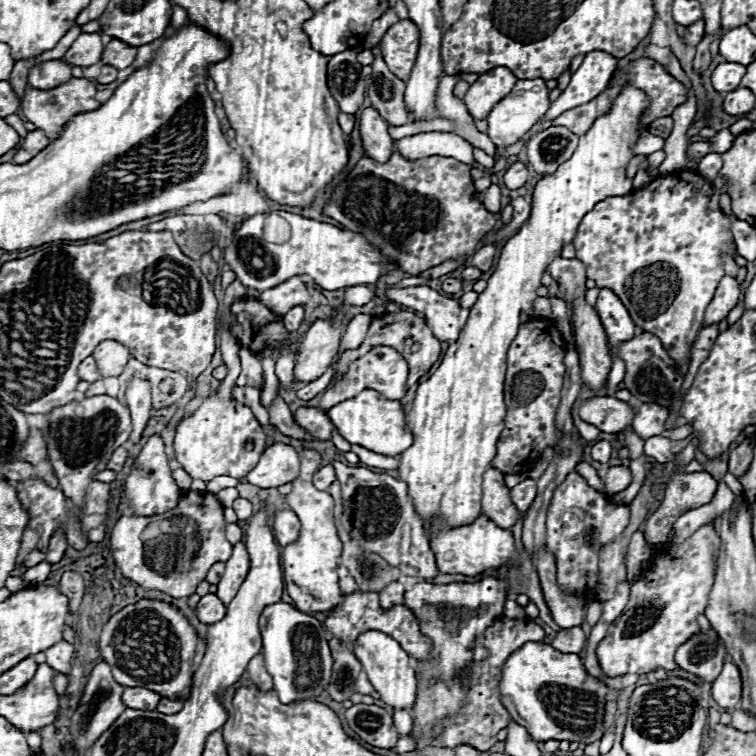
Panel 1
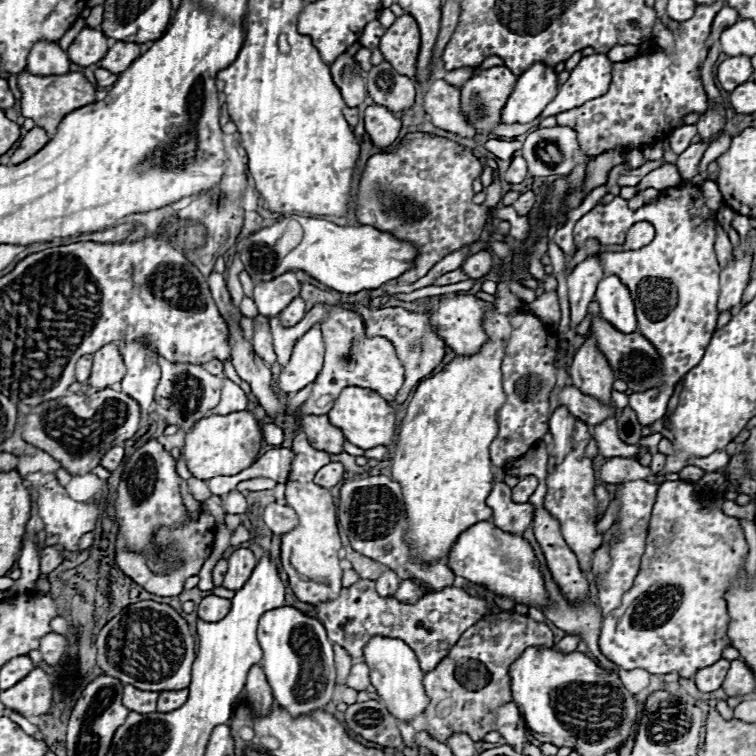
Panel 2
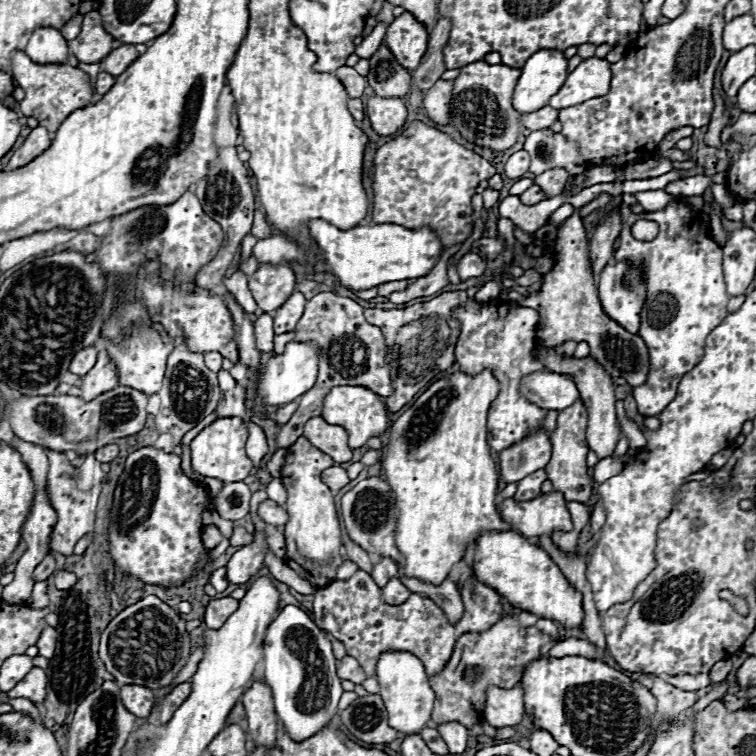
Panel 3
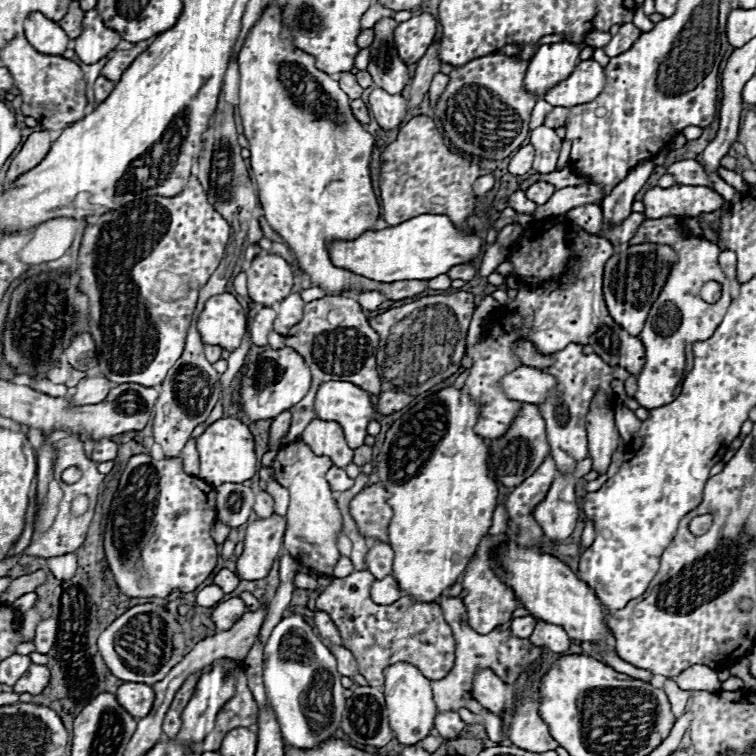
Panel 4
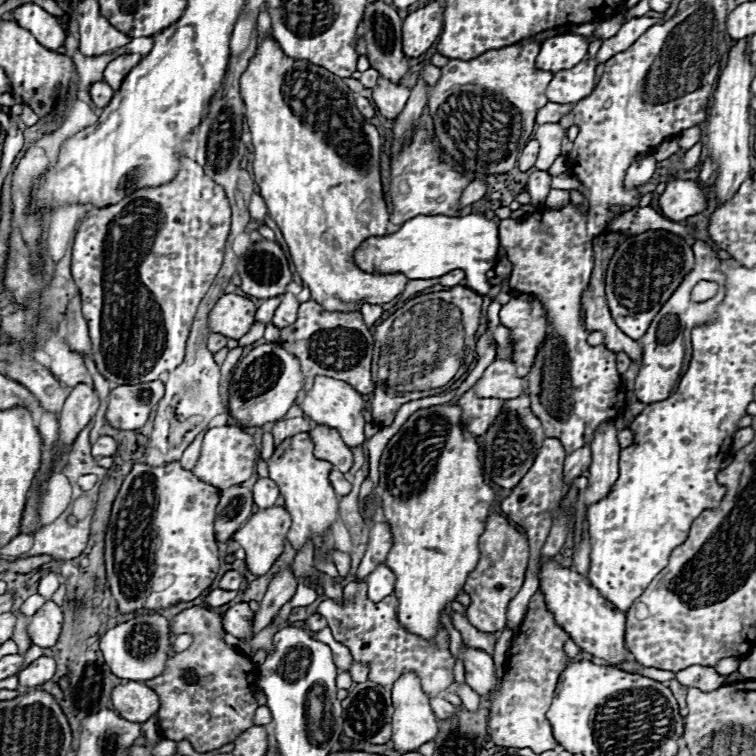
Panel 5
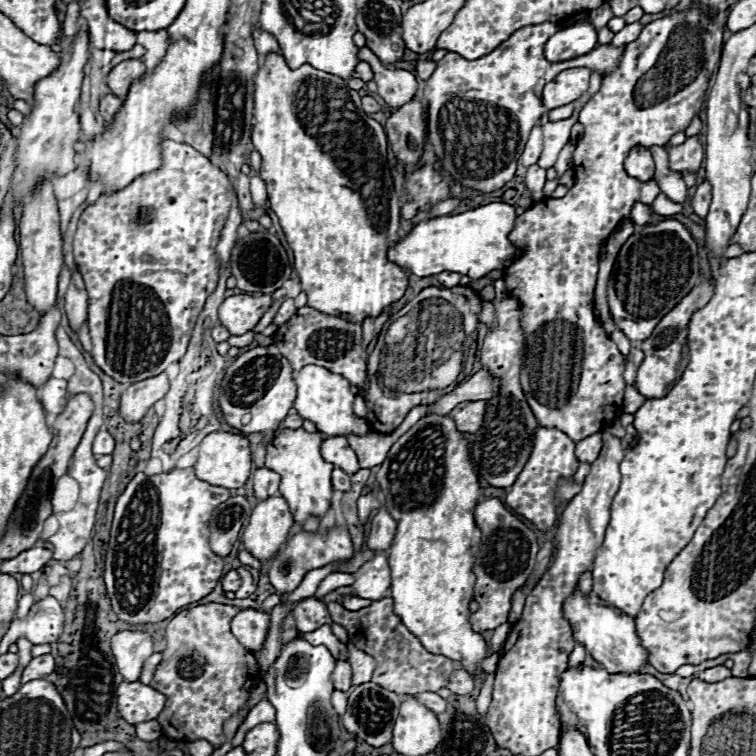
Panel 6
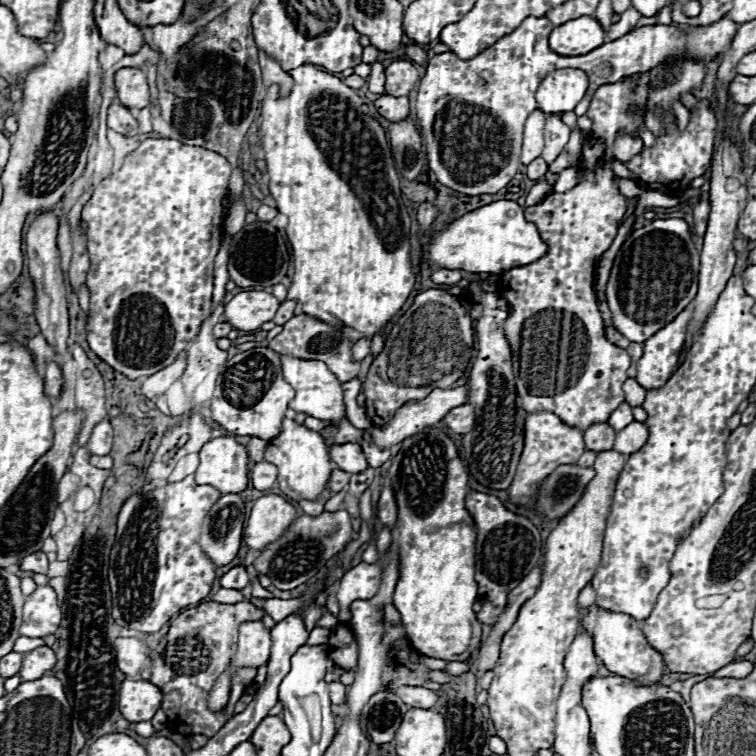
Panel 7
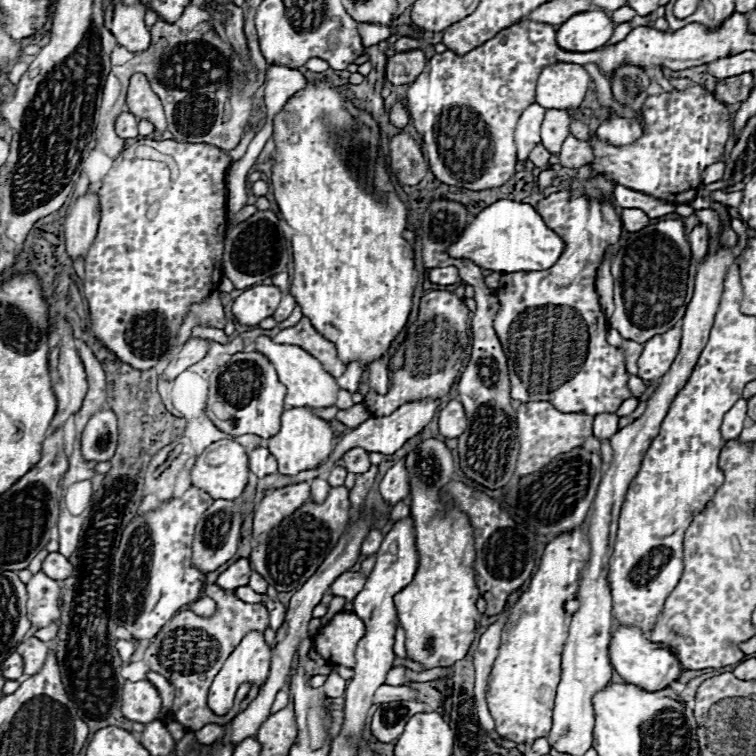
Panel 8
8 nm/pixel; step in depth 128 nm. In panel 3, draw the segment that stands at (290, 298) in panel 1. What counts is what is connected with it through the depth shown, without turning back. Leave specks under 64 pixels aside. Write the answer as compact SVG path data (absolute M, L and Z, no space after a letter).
M260 266L248 286L260 310L272 312L294 294L296 278L290 266Z

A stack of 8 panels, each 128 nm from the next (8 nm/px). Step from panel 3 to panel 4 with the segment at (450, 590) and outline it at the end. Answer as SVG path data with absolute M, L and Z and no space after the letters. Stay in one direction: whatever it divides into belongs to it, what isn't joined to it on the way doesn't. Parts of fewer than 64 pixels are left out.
M440 596L438 604L442 606L444 618L452 626L452 632L456 638L454 668L442 680L432 680L434 702L438 706L438 712L456 712L458 708L464 706L464 694L472 690L472 680L480 668L490 668L506 684L514 684L522 676L526 666L530 666L542 654L540 646L534 646L528 638L514 636L510 630L496 628L496 630L492 630L492 636L476 634L466 624L466 608L462 604L462 598L458 598L458 596L446 596L446 598Z

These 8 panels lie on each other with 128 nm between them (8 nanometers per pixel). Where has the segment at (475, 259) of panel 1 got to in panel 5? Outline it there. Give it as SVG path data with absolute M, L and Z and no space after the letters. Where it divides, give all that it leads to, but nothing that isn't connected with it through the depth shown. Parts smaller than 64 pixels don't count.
M452 270L452 272L444 274L444 278L440 278L440 284L452 288L452 286L458 286L462 280L464 280L464 272L462 270Z

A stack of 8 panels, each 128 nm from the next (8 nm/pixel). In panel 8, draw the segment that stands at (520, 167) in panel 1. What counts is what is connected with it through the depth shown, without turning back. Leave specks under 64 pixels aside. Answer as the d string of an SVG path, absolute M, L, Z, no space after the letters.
M528 106L516 126L516 144L518 144L518 160L528 160L532 148L540 144L540 122L544 120L544 108L542 106Z

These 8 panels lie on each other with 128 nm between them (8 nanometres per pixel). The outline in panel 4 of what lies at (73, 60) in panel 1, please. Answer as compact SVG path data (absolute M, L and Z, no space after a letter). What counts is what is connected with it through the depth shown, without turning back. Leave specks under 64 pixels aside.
M88 10L82 22L82 34L76 38L74 52L84 64L94 64L108 56L108 52L112 52L120 40L122 38L114 30L102 24L102 18L96 10Z

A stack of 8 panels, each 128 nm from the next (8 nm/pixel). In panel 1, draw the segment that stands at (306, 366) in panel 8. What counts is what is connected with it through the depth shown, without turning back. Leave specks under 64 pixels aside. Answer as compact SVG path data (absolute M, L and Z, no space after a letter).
M362 390L358 396L344 400L328 410L332 424L350 444L364 446L376 454L400 456L408 446L412 446L414 436L406 428L406 416L398 400L388 400L376 390Z

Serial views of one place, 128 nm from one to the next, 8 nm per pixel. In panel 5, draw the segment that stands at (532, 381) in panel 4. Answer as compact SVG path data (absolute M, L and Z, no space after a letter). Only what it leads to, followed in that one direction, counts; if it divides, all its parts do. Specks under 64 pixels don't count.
M494 360L476 382L476 394L482 398L512 400L526 392L528 382L526 378L516 376L516 364L512 360Z

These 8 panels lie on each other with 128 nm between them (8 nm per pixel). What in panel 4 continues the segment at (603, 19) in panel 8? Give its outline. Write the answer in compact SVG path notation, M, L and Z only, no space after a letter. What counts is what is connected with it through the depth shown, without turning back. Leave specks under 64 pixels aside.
M570 42L544 44L530 58L524 88L532 96L544 96L552 86L560 84L576 68L580 46Z

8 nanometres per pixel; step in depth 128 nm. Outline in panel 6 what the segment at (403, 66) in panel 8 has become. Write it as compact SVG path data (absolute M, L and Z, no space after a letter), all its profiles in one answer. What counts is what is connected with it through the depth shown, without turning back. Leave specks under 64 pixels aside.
M367 47L359 49L358 58L370 64L374 72L374 80L378 84L378 96L390 106L400 108L404 102L410 102L416 94L416 78L408 70L388 70L377 56Z

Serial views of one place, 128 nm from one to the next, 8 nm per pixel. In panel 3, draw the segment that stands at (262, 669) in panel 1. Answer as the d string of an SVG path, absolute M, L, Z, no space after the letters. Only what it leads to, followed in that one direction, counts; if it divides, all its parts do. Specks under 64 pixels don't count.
M254 680L250 688L242 696L242 704L248 716L248 732L254 744L260 746L274 746L276 730L278 730L278 716L274 710L274 700L270 686L264 680Z

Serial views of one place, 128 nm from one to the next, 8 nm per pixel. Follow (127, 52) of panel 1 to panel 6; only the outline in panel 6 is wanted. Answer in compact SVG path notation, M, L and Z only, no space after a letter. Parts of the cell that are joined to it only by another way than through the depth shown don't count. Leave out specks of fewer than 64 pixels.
M132 58L132 60L122 60L118 66L114 66L114 68L110 70L106 82L108 82L110 90L112 90L116 96L124 98L124 94L128 94L128 86L130 86L136 78L140 78L140 74L144 74L144 72L146 72L146 66L144 66L140 60L134 60L134 58Z

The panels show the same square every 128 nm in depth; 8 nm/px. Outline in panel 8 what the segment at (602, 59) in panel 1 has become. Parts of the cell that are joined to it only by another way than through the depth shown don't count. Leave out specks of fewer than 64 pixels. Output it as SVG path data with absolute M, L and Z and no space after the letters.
M552 64L540 74L536 102L546 110L578 110L590 86L590 76L578 64Z

